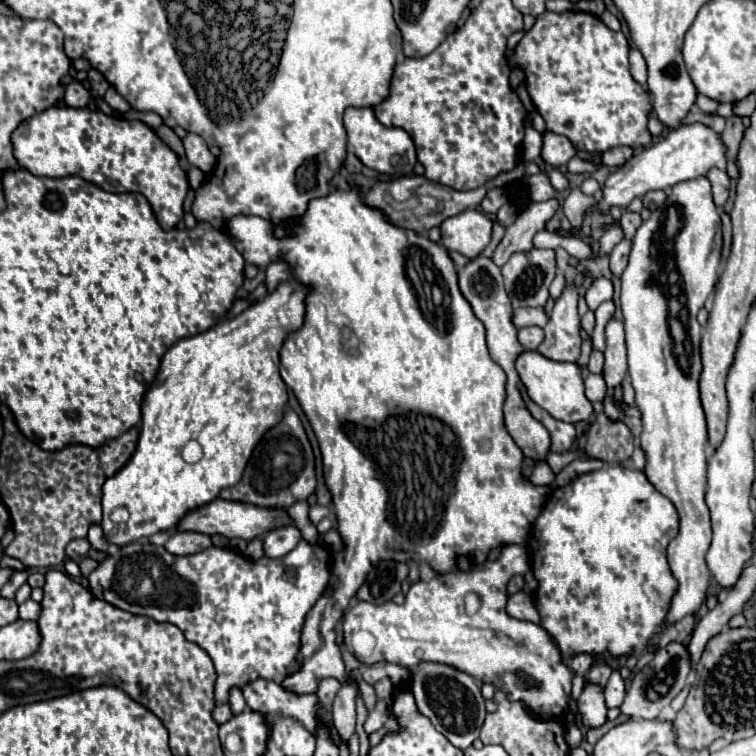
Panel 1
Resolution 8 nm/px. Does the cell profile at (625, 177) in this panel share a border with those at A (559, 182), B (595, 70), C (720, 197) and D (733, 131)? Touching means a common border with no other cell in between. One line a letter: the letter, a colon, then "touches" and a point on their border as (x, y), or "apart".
A: apart
B: touches (647, 146)
C: touches (715, 167)
D: touches (724, 153)

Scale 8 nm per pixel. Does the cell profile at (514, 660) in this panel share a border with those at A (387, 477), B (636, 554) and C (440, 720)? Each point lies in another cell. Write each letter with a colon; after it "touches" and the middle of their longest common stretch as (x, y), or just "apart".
A: touches (460, 569)
B: touches (553, 639)
C: touches (450, 666)

